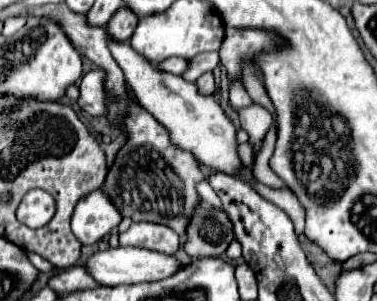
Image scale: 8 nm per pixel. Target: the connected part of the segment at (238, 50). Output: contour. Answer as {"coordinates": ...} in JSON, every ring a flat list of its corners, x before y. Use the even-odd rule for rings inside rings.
{"coordinates":[[226,28,226,38,220,48,220,62,228,70,228,78,242,78,242,58,254,60,260,50,268,50,276,38,272,34,264,34,264,30,232,30]]}

